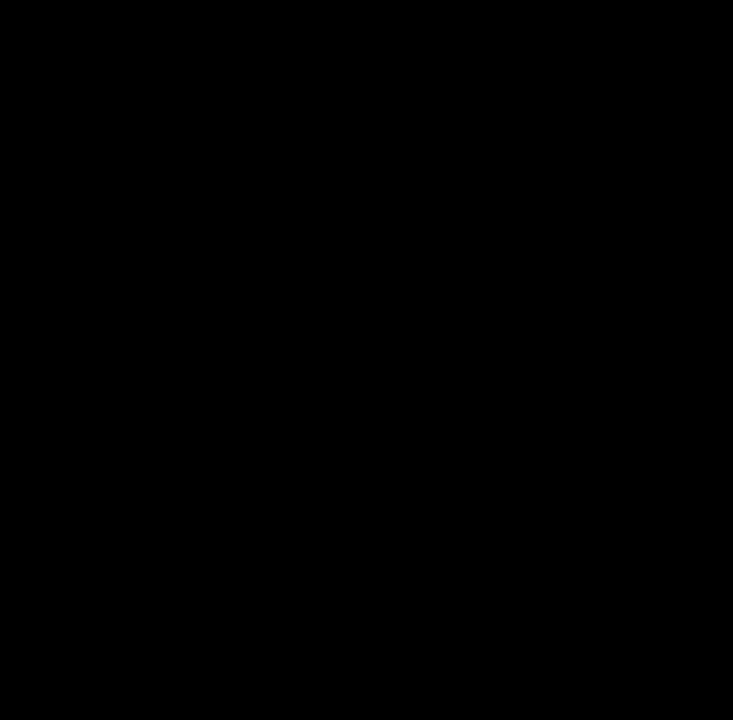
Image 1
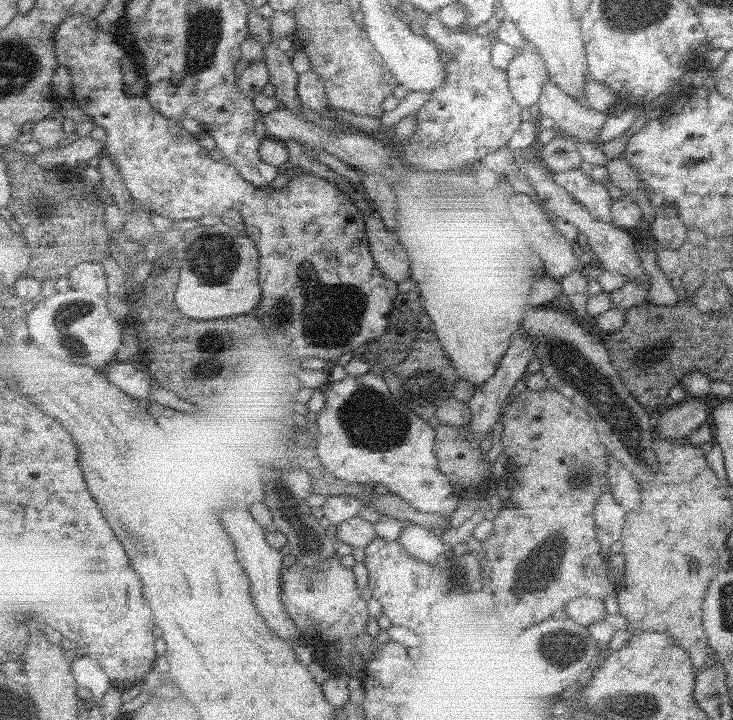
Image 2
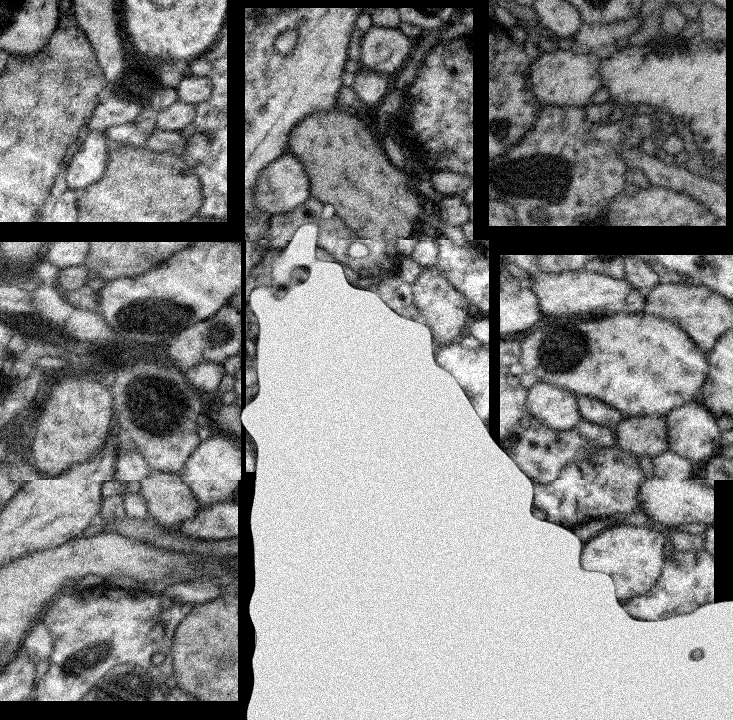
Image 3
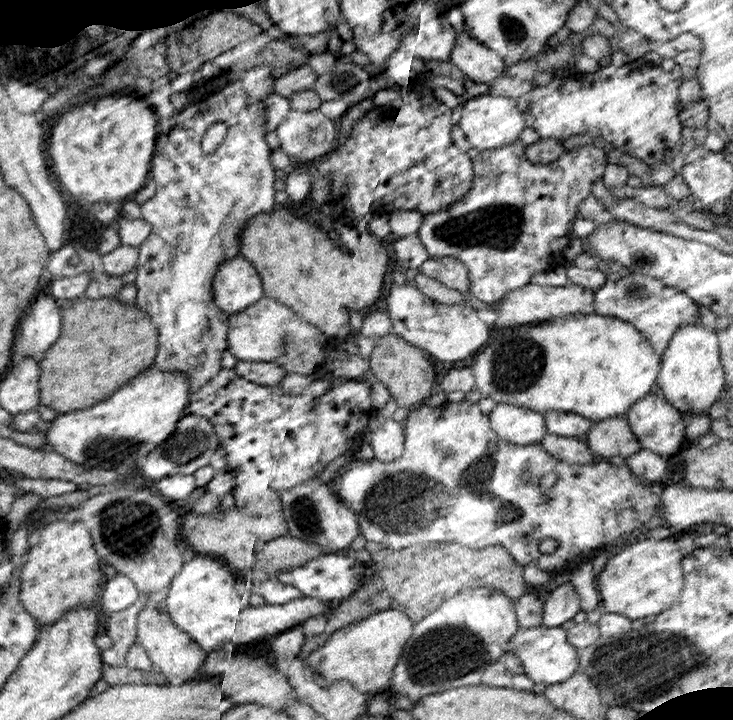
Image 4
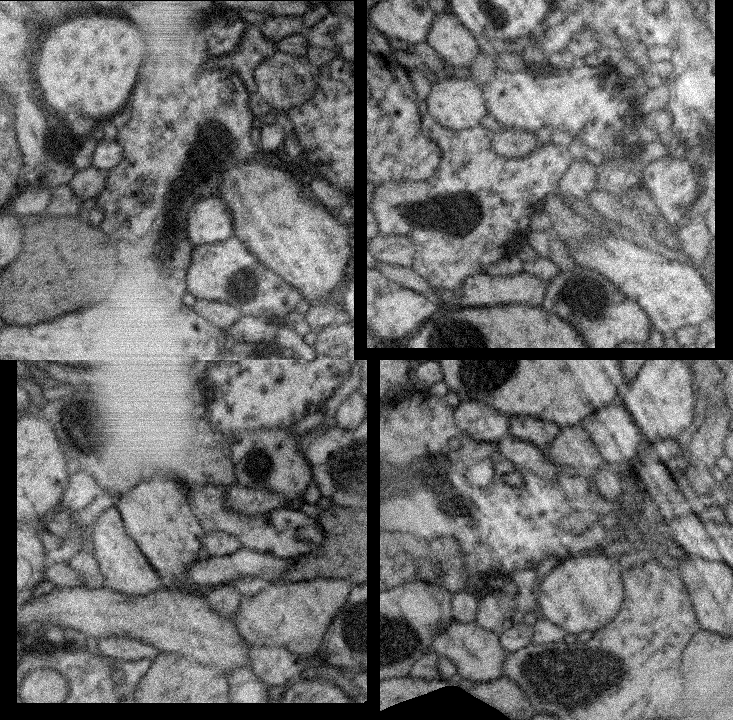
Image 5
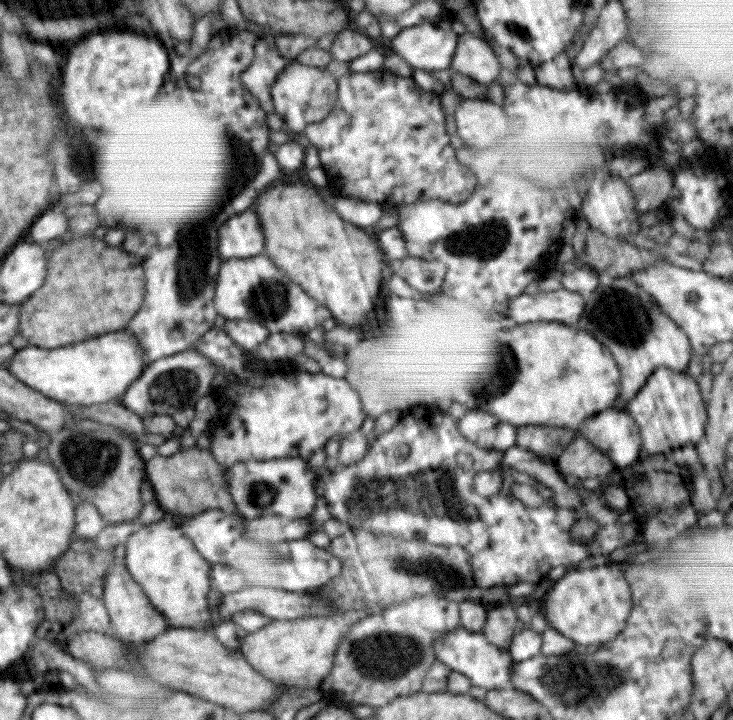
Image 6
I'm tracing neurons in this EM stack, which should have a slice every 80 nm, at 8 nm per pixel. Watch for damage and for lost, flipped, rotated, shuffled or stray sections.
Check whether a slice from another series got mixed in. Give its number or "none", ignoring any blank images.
2

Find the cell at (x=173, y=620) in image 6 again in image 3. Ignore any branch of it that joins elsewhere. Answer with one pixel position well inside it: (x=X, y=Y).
(x=216, y=479)

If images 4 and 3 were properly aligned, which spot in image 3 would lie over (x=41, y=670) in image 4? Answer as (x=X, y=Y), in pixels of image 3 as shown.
(x=37, y=504)

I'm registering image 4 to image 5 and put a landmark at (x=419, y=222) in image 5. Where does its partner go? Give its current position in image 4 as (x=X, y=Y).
(x=464, y=242)

